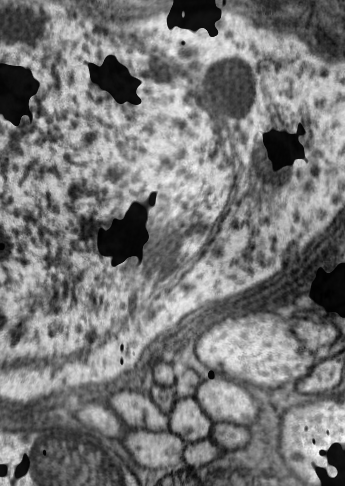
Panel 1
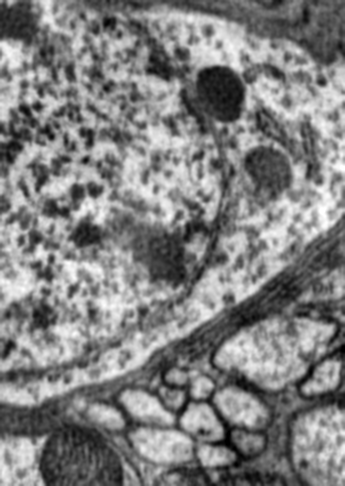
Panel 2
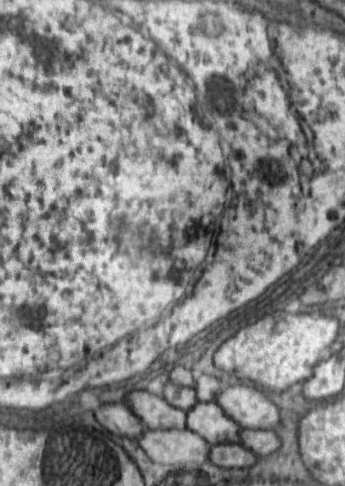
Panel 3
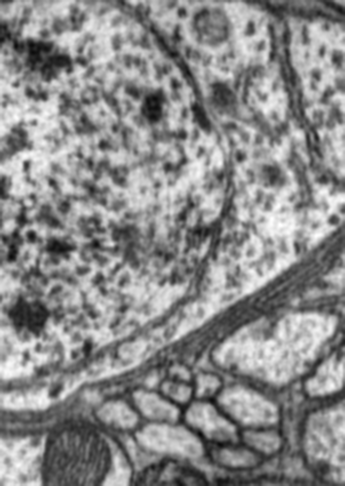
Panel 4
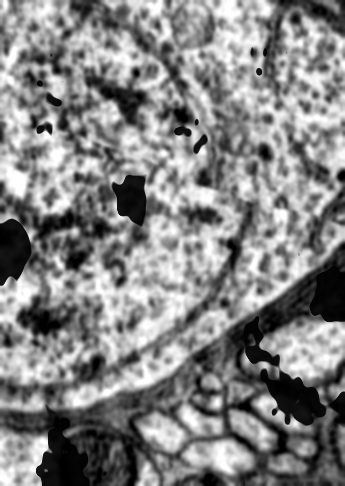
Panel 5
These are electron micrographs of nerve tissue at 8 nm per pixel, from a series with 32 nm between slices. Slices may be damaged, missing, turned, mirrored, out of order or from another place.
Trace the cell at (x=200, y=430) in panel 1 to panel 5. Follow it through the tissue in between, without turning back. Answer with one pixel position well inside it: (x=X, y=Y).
(x=245, y=424)

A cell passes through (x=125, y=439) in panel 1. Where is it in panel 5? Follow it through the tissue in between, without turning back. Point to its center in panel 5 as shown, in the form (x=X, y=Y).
(x=231, y=458)

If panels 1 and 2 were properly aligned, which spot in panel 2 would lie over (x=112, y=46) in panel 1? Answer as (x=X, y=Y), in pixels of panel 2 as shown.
(x=118, y=36)

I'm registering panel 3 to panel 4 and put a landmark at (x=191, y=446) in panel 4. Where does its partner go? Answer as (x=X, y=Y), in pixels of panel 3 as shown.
(x=200, y=450)

